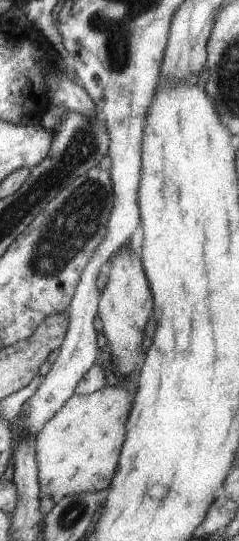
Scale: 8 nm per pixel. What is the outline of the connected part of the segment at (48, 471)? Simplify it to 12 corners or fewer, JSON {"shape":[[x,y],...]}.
{"shape":[[132,392],[73,395],[36,434],[43,495],[109,488]]}

